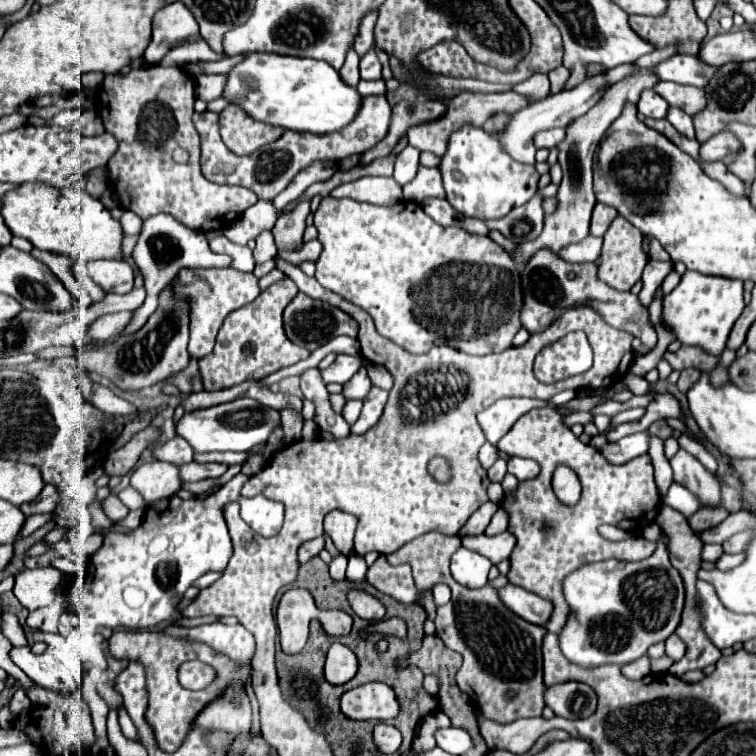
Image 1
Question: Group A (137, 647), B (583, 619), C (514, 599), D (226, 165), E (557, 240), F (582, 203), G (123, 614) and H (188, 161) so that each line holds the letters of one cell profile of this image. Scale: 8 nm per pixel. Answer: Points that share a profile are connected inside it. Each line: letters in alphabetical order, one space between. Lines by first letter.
A
B
C
D
E F
G
H

